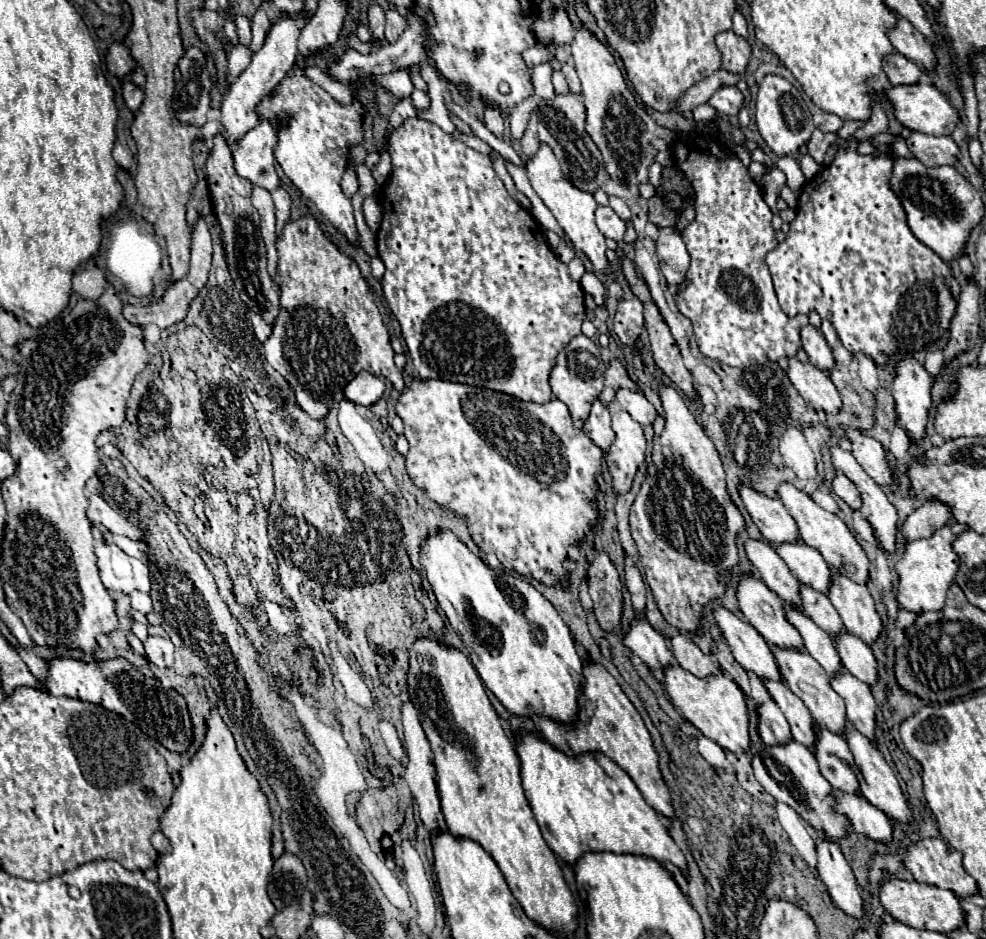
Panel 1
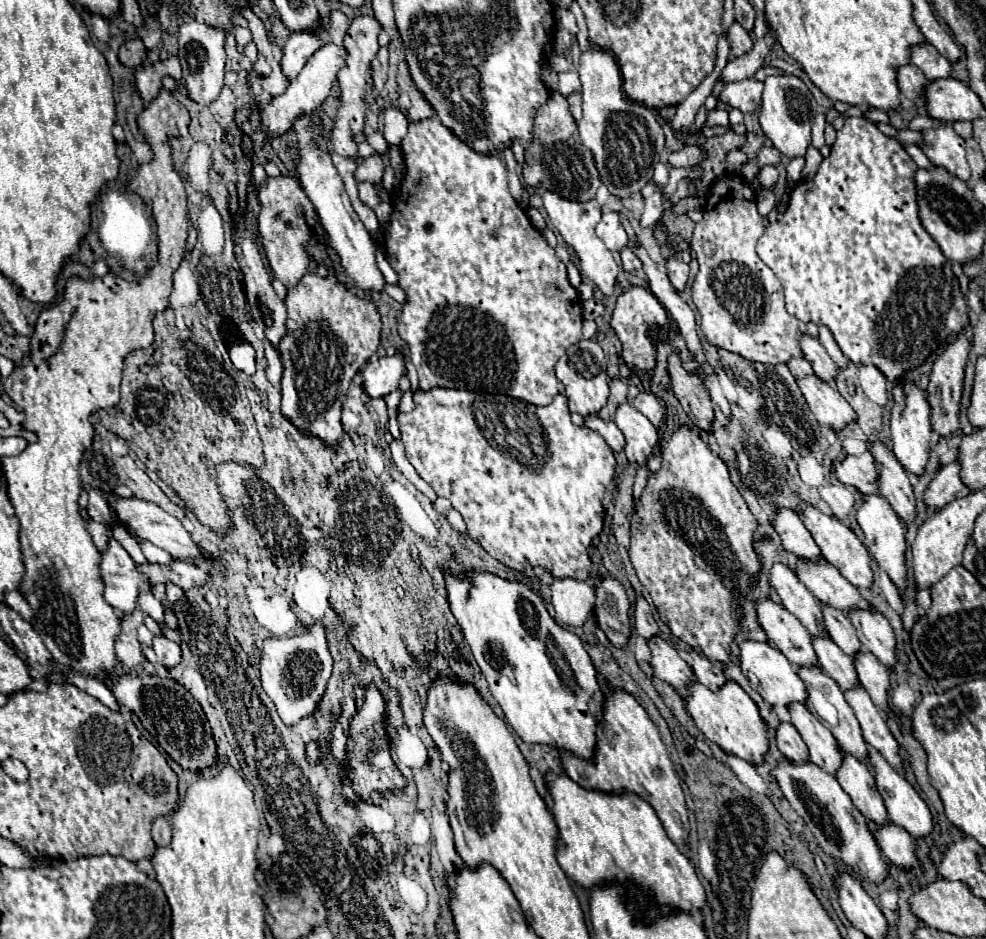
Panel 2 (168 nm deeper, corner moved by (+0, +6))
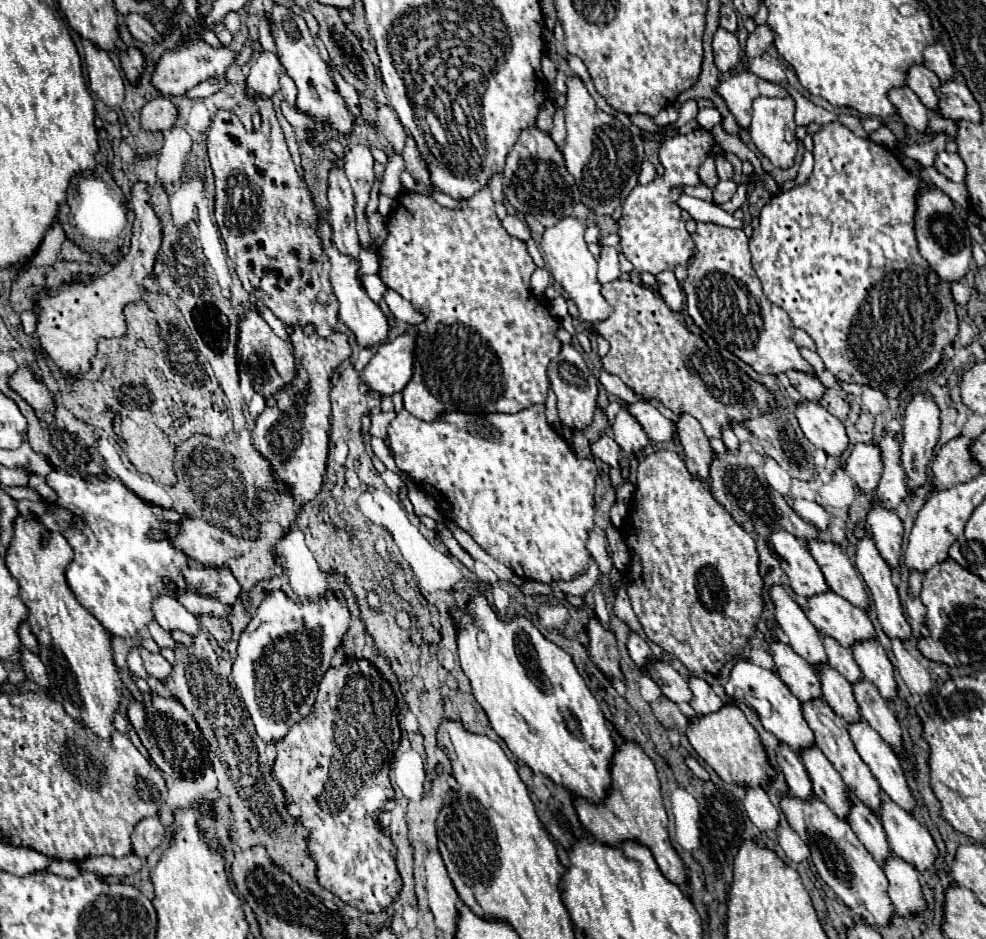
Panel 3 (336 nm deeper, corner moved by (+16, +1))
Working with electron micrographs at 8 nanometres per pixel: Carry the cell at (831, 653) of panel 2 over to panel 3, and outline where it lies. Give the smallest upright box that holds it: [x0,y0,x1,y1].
[818,665,860,723]

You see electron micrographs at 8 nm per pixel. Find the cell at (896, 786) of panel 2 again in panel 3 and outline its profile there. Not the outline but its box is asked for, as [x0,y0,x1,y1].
[880,797,938,871]

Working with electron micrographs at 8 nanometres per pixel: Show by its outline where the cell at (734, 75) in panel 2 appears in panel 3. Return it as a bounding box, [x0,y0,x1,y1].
[746,23,774,57]

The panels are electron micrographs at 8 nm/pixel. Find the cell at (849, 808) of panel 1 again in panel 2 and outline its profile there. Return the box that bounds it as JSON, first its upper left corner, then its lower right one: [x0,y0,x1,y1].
[872,822,916,868]

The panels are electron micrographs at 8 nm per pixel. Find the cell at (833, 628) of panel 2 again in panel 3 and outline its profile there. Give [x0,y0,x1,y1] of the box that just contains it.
[824,637,862,685]

